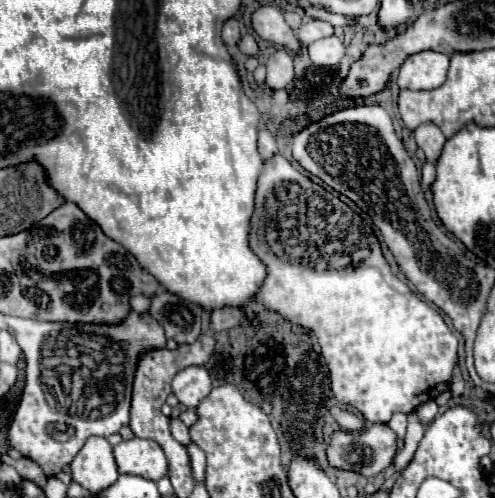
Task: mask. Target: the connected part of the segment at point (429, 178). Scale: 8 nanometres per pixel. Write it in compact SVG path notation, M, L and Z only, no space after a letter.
M426 163L426 165L422 167L422 185L424 185L424 189L430 191L434 181L436 181L436 167L430 165L430 163Z

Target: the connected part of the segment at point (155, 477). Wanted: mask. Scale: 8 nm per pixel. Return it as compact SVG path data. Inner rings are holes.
M130 439L114 447L114 457L120 473L138 475L150 481L160 481L168 473L168 463L162 447L150 439Z

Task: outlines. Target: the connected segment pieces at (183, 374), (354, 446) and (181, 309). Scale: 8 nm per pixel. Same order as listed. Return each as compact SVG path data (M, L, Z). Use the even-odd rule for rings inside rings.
M186 367L172 381L172 391L184 407L196 409L212 391L212 377L206 367Z
M370 425L368 429L362 429L362 431L338 429L330 435L328 449L326 449L330 467L354 471L354 473L360 473L362 477L374 477L382 469L390 467L394 453L396 453L396 435L388 425Z
M162 291L158 295L154 295L152 299L152 307L150 307L150 315L164 327L166 337L172 337L176 343L194 343L200 335L200 323L202 323L202 307L198 303L186 301L170 291Z

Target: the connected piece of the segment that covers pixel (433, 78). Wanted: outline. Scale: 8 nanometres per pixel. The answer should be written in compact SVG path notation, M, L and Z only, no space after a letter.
M420 51L410 55L398 73L400 89L438 89L448 75L450 57L438 51Z

